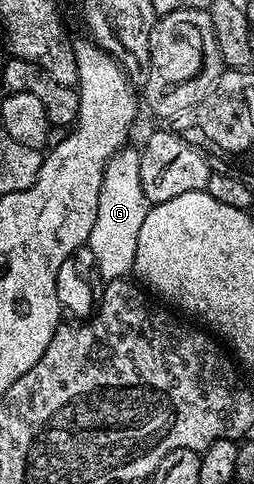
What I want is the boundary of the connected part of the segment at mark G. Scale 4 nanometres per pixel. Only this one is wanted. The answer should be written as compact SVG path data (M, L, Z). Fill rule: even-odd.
M138 147L121 148L103 171L101 194L97 198L97 222L93 222L86 247L91 249L93 258L97 258L97 270L104 281L122 280L135 271L137 237L149 207L145 190L141 190L139 153Z

